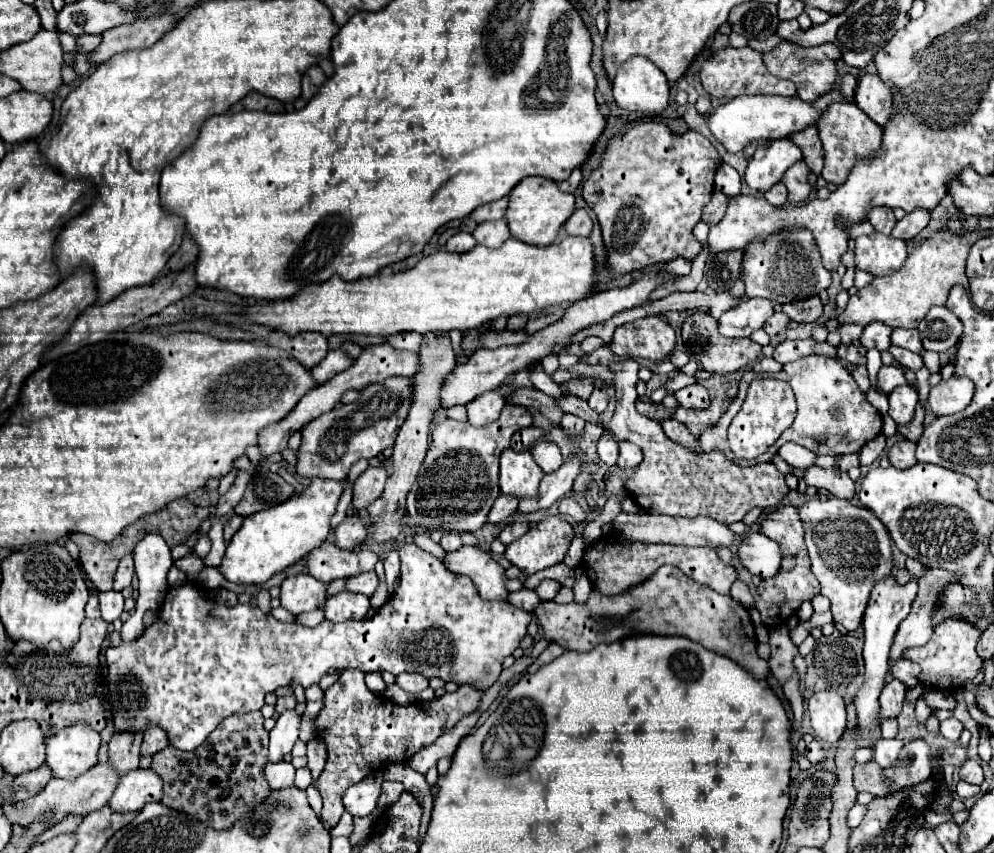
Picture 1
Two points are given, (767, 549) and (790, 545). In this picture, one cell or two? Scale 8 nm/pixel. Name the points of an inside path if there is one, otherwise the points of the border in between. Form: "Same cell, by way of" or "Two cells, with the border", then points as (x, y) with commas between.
Two cells, with the border (757, 580), (777, 575), (782, 560), (779, 544), (767, 538), (761, 531)

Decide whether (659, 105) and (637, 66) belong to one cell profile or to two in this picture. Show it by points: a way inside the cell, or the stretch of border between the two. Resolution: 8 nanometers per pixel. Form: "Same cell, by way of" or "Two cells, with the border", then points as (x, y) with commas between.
Same cell, by way of (646, 95)

